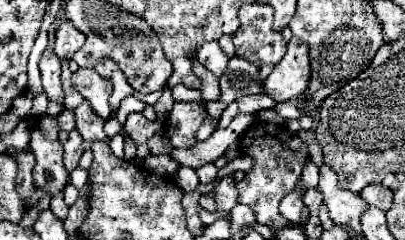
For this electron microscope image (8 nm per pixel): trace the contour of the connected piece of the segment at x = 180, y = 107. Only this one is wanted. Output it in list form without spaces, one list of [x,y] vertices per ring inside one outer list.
[[[202,100],[176,102],[166,120],[166,134],[176,148],[192,148],[196,132],[206,118],[206,104]]]

